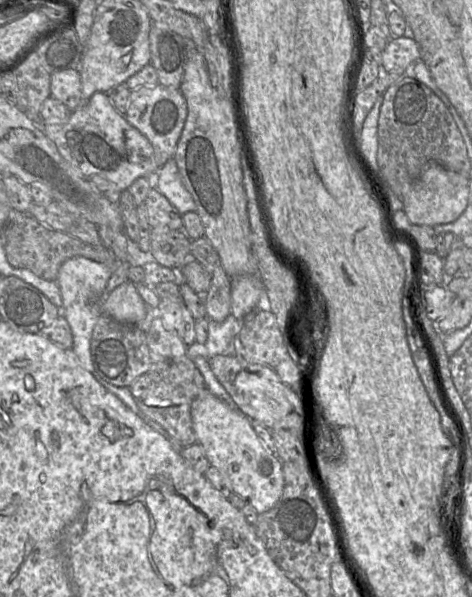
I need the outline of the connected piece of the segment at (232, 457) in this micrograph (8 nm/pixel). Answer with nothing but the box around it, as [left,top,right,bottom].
[191,391,284,514]

